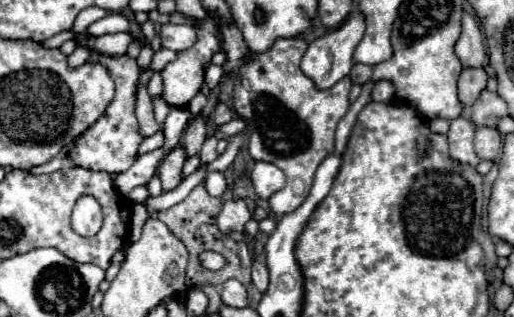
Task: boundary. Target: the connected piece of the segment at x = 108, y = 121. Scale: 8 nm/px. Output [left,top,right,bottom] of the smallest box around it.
[69,54,143,174]

